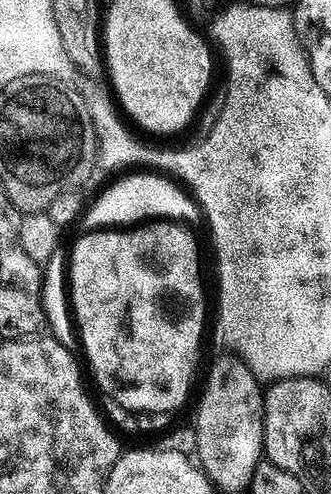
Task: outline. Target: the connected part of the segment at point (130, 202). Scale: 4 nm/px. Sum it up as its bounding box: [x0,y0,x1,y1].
[81,171,202,232]

